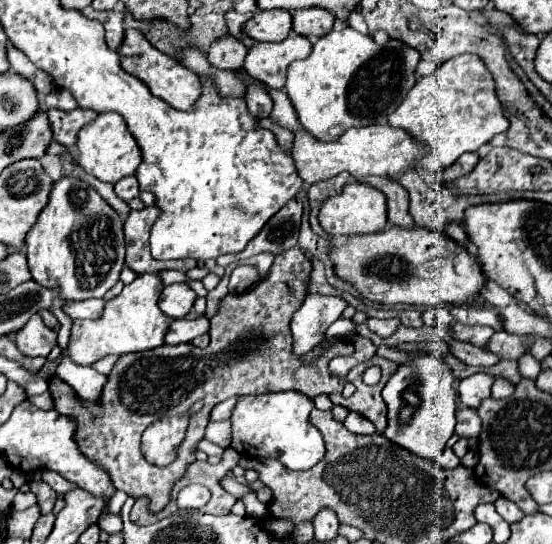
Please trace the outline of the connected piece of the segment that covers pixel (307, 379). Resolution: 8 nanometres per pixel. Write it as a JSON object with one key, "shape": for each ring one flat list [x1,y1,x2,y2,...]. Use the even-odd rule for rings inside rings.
{"shape":[[298,247,276,255,270,273,254,289,242,295,228,293,220,301,218,313,210,319,210,345,206,349,198,349,190,343,174,347,160,345,144,353,128,353,120,357,112,373,108,375,108,383,104,387,100,403,76,399,70,385,60,381,58,377,52,377,50,391,54,397,54,409,60,415,76,421,74,439,78,443,78,449,110,475,110,481,116,489,126,491,134,499,146,497,148,511,158,513,164,505,168,505,172,487,180,481,180,477,184,477,188,465,196,459,194,451,196,445,202,441,202,431,208,425,212,407,228,397,278,391,300,391,310,399,314,399,316,395,328,395,334,405,342,405,348,411,370,419,376,427,376,433,382,433,386,425,386,405,380,393,386,381,398,369,396,363,374,357,364,365,352,367,352,371,340,379,328,373,328,361,336,355,350,355,354,351,352,343,334,343,334,347,330,347,316,365,302,365,298,357,292,357,290,319,302,303,302,293,306,293,310,271,312,263],[372,365,378,365,382,369,382,381,374,387,362,383,364,369],[346,381,356,385,356,393,350,399,342,397],[198,399,204,401,204,407,190,417,188,433,180,445,176,461,166,467,150,465,140,451,142,431,162,417,188,411,190,405]]}

